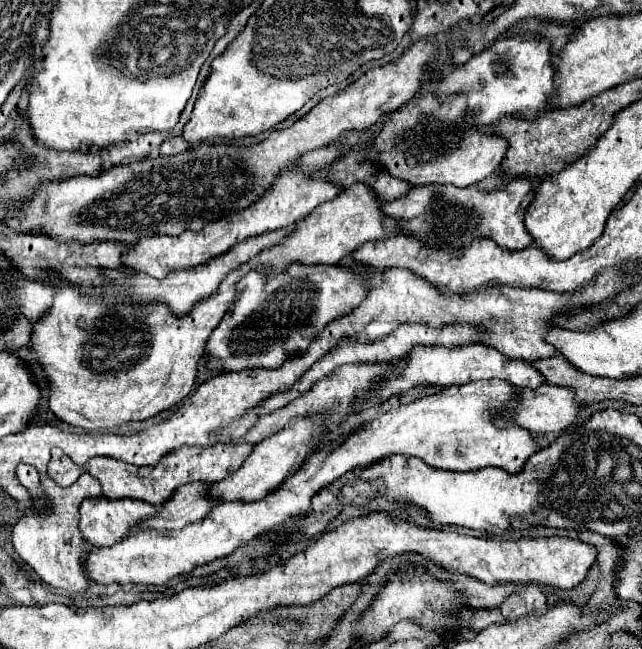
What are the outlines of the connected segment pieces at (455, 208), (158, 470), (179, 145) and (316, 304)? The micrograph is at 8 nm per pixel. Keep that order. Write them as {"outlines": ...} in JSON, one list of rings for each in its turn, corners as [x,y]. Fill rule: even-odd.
{"outlines":[[[[496,175],[484,183],[460,189],[454,185],[424,185],[410,189],[404,197],[382,205],[382,211],[400,219],[404,235],[420,237],[430,247],[444,249],[448,253],[458,251],[472,243],[474,237],[490,237],[502,249],[518,251],[532,243],[530,233],[524,227],[524,213],[534,197],[534,183],[526,177],[498,181]]],[[[216,443],[212,447],[198,447],[198,445],[184,445],[176,449],[174,453],[166,453],[156,465],[128,465],[124,461],[112,459],[112,457],[94,457],[86,463],[86,473],[96,477],[102,485],[102,495],[108,499],[140,499],[146,501],[148,505],[162,505],[174,489],[178,489],[184,483],[190,481],[208,481],[216,483],[232,475],[234,471],[240,469],[244,459],[252,453],[254,445],[232,445],[232,443]]],[[[174,137],[166,143],[160,145],[160,155],[162,157],[168,157],[168,155],[178,155],[178,153],[184,153],[188,149],[188,143],[182,139],[182,137]],[[164,149],[164,151],[162,151]],[[168,149],[168,151],[166,151]]],[[[292,263],[282,273],[248,271],[236,283],[236,299],[206,343],[204,359],[208,369],[216,375],[260,367],[278,369],[286,359],[306,353],[330,321],[350,313],[374,287],[382,285],[386,269],[358,269],[346,265]]]]}

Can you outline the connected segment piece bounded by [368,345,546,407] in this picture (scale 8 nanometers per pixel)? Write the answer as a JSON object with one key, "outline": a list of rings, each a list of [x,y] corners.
{"outline":[[[466,345],[466,347],[456,347],[456,349],[442,349],[442,347],[416,347],[410,353],[410,363],[408,367],[394,377],[394,381],[388,381],[380,391],[378,397],[370,399],[368,405],[374,407],[380,401],[386,401],[398,393],[406,393],[408,389],[416,387],[416,385],[464,385],[464,383],[472,383],[472,381],[480,381],[480,379],[504,379],[520,389],[530,387],[530,389],[538,389],[538,385],[544,385],[546,381],[542,381],[542,375],[538,373],[538,369],[534,369],[532,361],[526,359],[512,359],[506,357],[504,353],[498,353],[498,349],[488,347],[488,345]]]}

